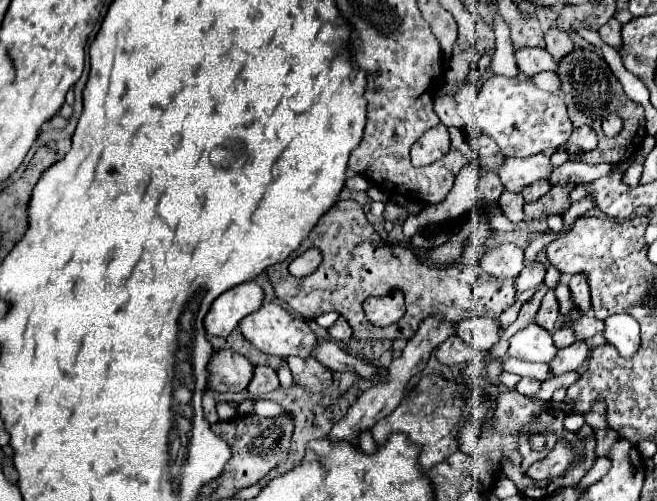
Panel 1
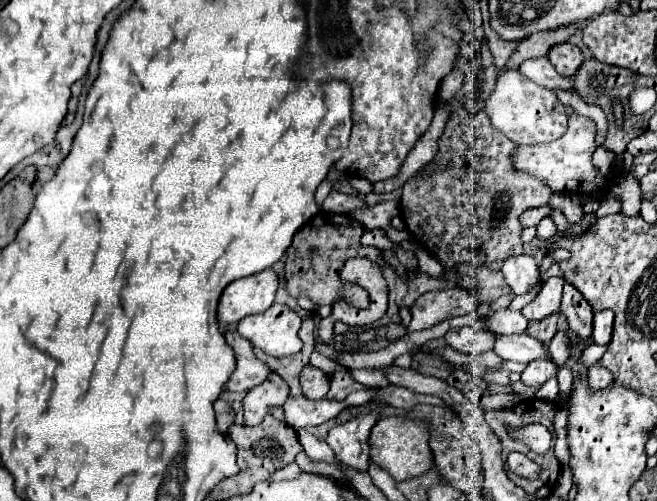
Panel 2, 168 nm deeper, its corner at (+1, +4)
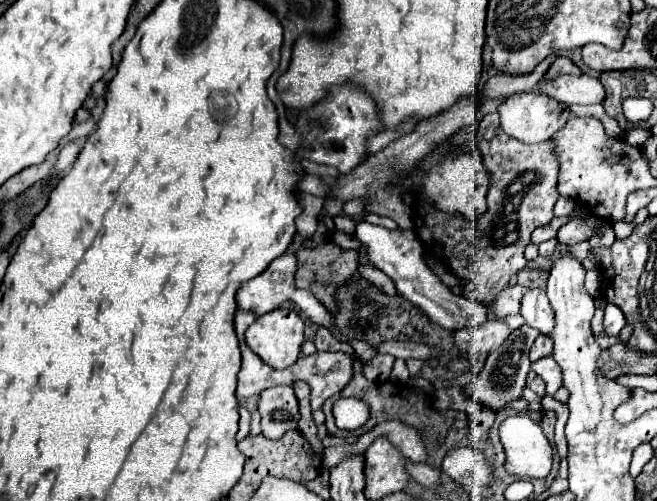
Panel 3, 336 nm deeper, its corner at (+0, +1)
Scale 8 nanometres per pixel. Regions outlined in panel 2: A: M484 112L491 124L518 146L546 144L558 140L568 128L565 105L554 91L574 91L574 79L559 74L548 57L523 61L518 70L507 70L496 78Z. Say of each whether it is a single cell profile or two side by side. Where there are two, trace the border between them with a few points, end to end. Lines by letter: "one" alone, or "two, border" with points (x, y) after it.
A: two, border (519, 71), (534, 83), (538, 83), (553, 91)

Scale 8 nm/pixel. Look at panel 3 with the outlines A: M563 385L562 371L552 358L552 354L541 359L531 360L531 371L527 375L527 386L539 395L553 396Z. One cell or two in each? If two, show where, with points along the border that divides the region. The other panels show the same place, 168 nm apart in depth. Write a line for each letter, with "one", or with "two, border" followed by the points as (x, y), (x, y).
A: two, border (531, 371), (533, 370), (543, 380), (546, 393)

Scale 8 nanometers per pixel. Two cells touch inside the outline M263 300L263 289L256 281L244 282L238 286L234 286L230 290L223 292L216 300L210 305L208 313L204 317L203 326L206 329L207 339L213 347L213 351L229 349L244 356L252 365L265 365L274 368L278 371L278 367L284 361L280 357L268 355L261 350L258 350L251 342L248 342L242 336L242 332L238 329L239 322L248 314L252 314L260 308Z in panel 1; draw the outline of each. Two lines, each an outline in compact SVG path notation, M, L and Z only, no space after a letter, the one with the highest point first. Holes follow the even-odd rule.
M256 281L244 282L223 292L210 305L203 326L207 335L225 337L239 326L240 320L260 308L263 289Z
M238 327L235 328L233 332L230 332L228 336L217 337L207 335L207 339L210 345L212 345L213 351L223 349L233 350L237 352L237 354L244 356L252 365L270 366L278 371L278 367L284 361L280 357L274 357L258 350L258 348L242 336L242 332L240 332Z

